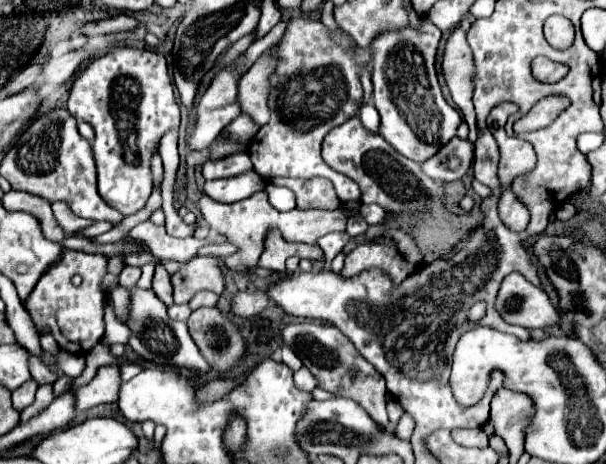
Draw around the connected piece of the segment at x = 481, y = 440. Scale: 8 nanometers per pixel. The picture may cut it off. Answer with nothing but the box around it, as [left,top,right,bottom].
[452,429,488,447]

